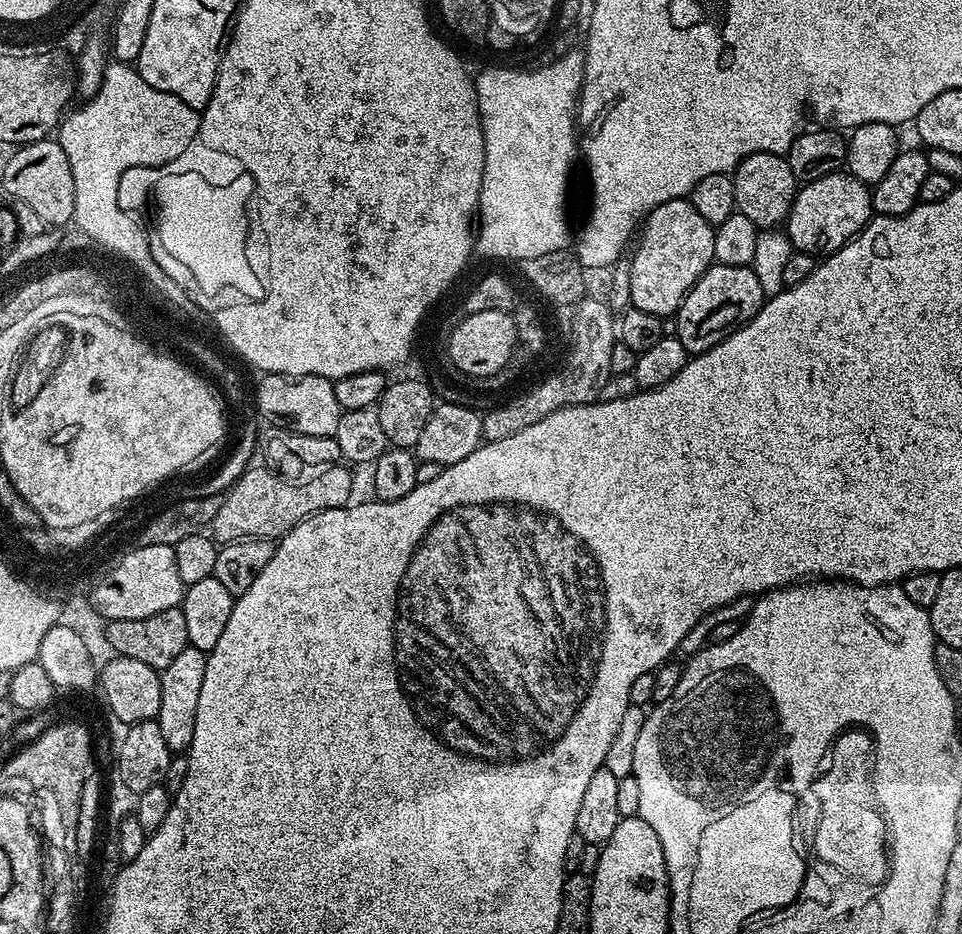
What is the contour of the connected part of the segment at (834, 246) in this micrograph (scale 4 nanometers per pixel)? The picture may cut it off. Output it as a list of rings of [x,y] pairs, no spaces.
[[[847,170],[831,172],[826,174],[826,178],[809,180],[797,187],[786,221],[786,233],[795,251],[811,252],[820,258],[849,244],[868,225],[873,215],[869,185],[854,178]]]

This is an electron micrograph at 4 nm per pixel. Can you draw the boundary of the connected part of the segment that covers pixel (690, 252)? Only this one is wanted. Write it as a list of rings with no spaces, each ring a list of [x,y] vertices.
[[[688,198],[671,200],[649,212],[639,229],[640,241],[636,249],[635,244],[631,249],[632,260],[628,264],[631,307],[661,318],[671,317],[677,312],[688,291],[716,259],[715,233],[715,227],[694,210]]]

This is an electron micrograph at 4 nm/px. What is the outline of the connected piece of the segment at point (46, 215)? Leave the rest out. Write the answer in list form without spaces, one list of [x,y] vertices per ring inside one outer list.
[[[59,139],[22,144],[13,152],[16,153],[4,164],[4,188],[9,192],[9,197],[26,202],[46,226],[73,223],[74,174],[70,171],[70,161],[66,159],[66,150],[62,150]]]

